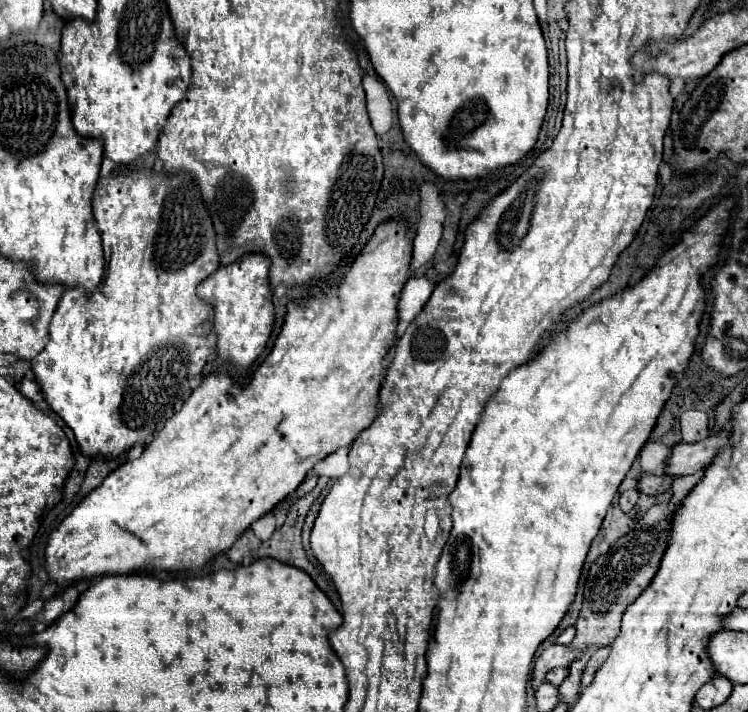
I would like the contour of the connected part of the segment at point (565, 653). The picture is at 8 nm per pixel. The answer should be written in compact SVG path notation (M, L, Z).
M553 644L547 650L543 650L543 654L535 660L533 666L533 678L531 678L533 690L537 690L537 686L545 680L545 674L549 670L553 670L555 666L569 666L579 656L581 656L579 650L573 650L569 646L559 646L559 644Z

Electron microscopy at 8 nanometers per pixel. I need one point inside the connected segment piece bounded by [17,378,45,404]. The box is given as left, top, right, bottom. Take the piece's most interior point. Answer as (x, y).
(30, 388)

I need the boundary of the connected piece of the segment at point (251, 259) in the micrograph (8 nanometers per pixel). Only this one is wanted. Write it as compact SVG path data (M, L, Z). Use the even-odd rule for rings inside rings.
M247 254L235 264L217 268L197 288L203 300L209 300L215 310L217 354L231 360L239 370L245 370L265 350L273 330L273 290L269 286L269 258L265 254Z

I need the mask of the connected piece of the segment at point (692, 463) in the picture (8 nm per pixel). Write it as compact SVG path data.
M729 430L707 436L705 440L695 444L677 444L671 450L671 458L667 460L665 474L687 476L705 470L717 456L717 452L727 444L729 444Z

